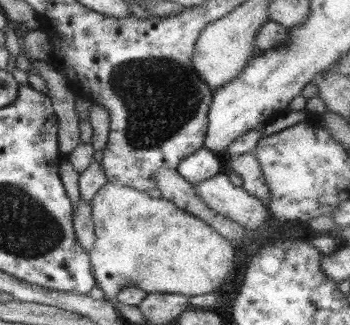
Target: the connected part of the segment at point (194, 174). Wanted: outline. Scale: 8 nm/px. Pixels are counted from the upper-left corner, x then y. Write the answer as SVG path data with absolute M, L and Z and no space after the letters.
M201 147L191 156L186 156L176 170L184 180L187 180L191 185L197 185L224 172L223 162L219 154Z

